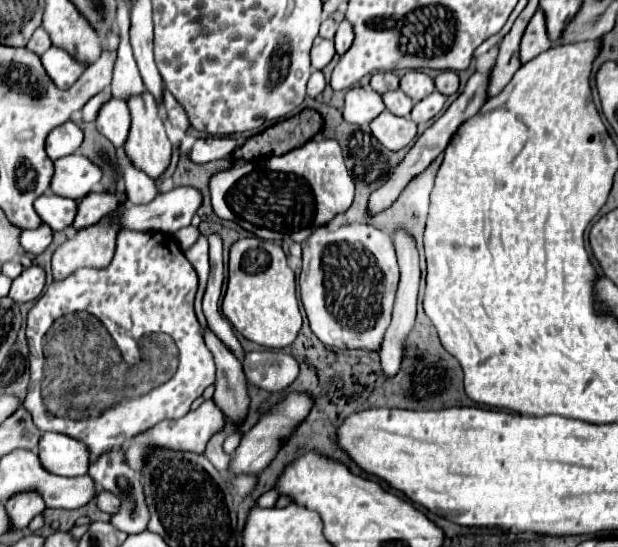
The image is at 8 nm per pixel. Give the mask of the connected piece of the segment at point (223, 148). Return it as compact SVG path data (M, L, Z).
M208 137L208 139L198 139L190 151L190 159L194 163L208 163L208 161L218 161L230 157L240 143L232 137Z

